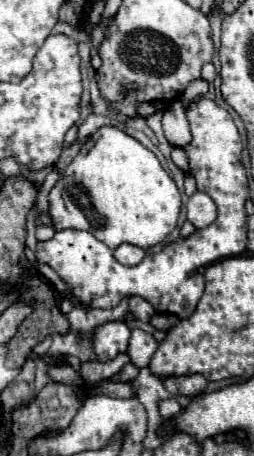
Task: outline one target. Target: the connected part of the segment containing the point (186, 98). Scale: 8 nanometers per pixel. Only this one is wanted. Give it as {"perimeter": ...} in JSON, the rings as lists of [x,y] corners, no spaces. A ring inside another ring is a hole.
{"perimeter":[[[202,78],[191,82],[188,85],[188,88],[186,88],[186,90],[184,90],[184,92],[182,93],[181,99],[183,106],[186,108],[186,106],[190,102],[198,99],[201,96],[204,96],[208,92],[208,90],[209,83]]]}

